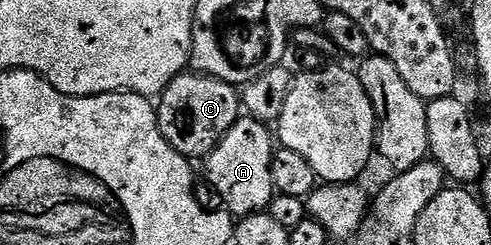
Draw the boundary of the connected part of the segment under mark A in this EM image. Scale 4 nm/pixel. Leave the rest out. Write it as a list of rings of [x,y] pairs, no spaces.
[[[249,115],[239,116],[228,135],[220,142],[210,156],[205,158],[206,177],[212,188],[218,192],[225,208],[235,218],[241,219],[253,213],[264,213],[274,202],[276,190],[272,183],[272,163],[276,137],[271,126],[265,121],[257,121]]]

